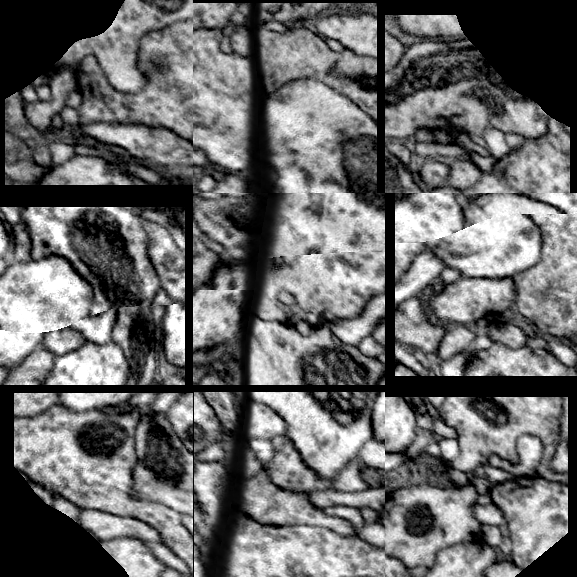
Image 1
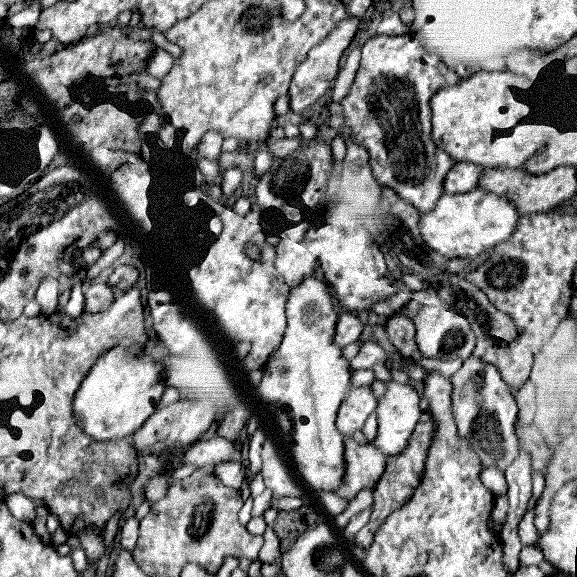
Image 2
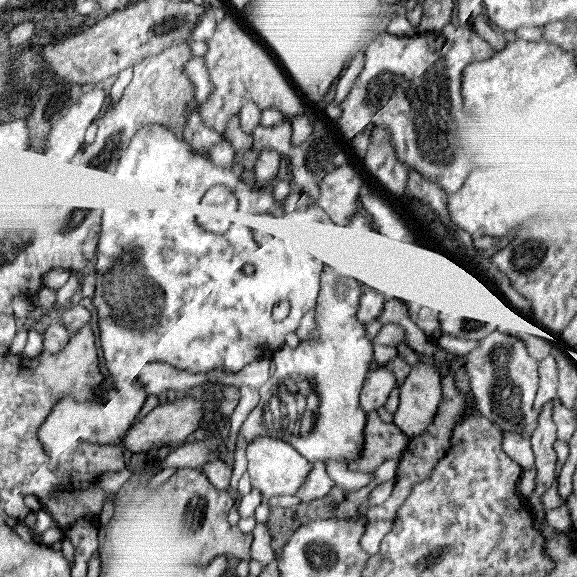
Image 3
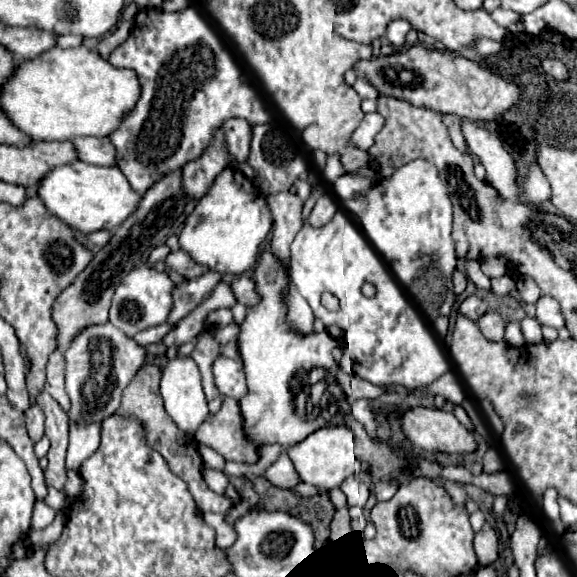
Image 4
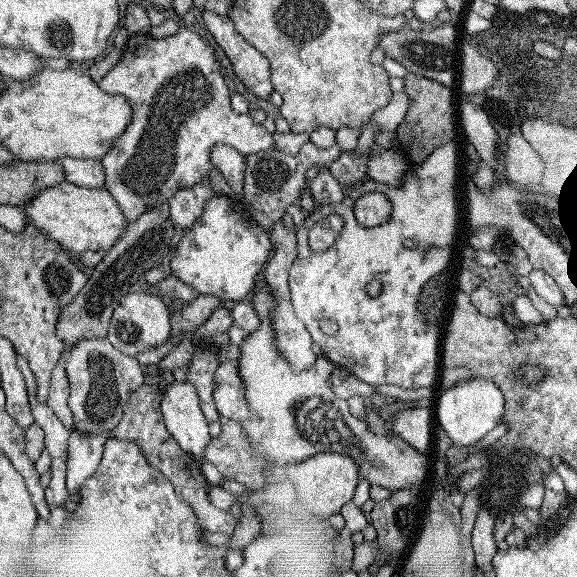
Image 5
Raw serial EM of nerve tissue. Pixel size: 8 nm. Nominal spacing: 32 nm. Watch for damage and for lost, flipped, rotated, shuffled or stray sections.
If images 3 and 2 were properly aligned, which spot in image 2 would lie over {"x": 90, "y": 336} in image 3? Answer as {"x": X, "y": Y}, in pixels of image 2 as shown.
{"x": 138, "y": 295}

